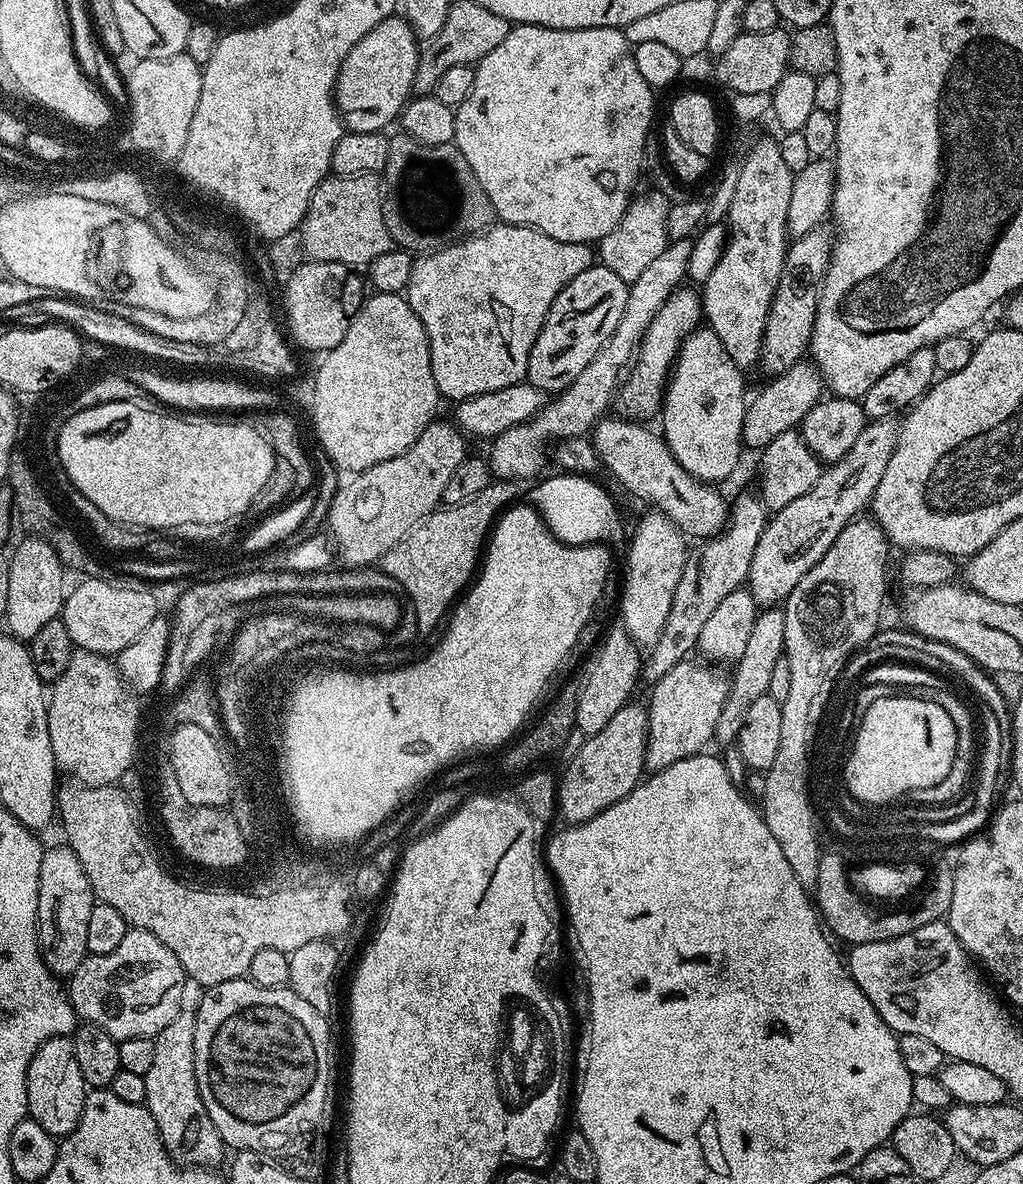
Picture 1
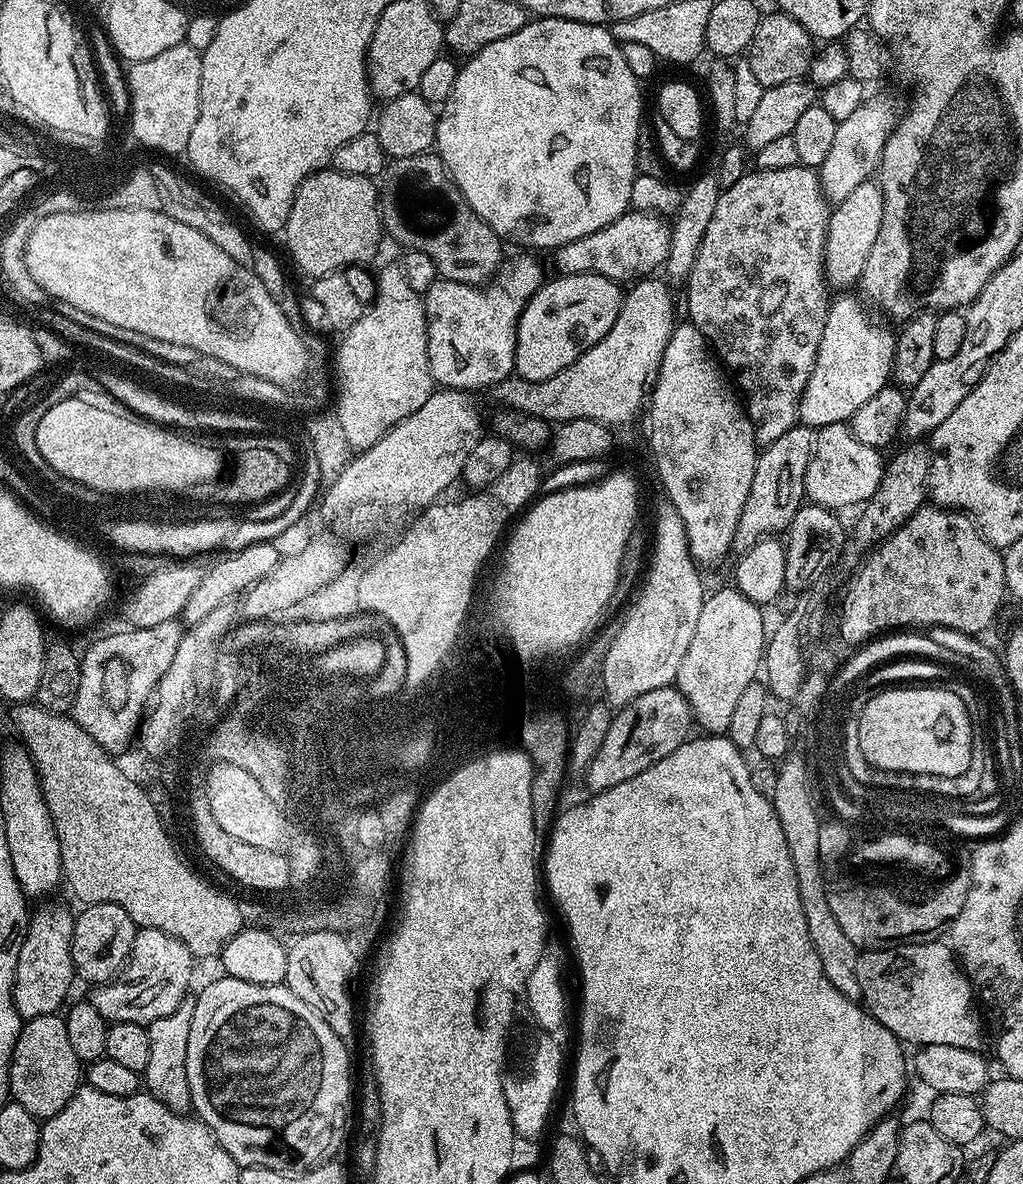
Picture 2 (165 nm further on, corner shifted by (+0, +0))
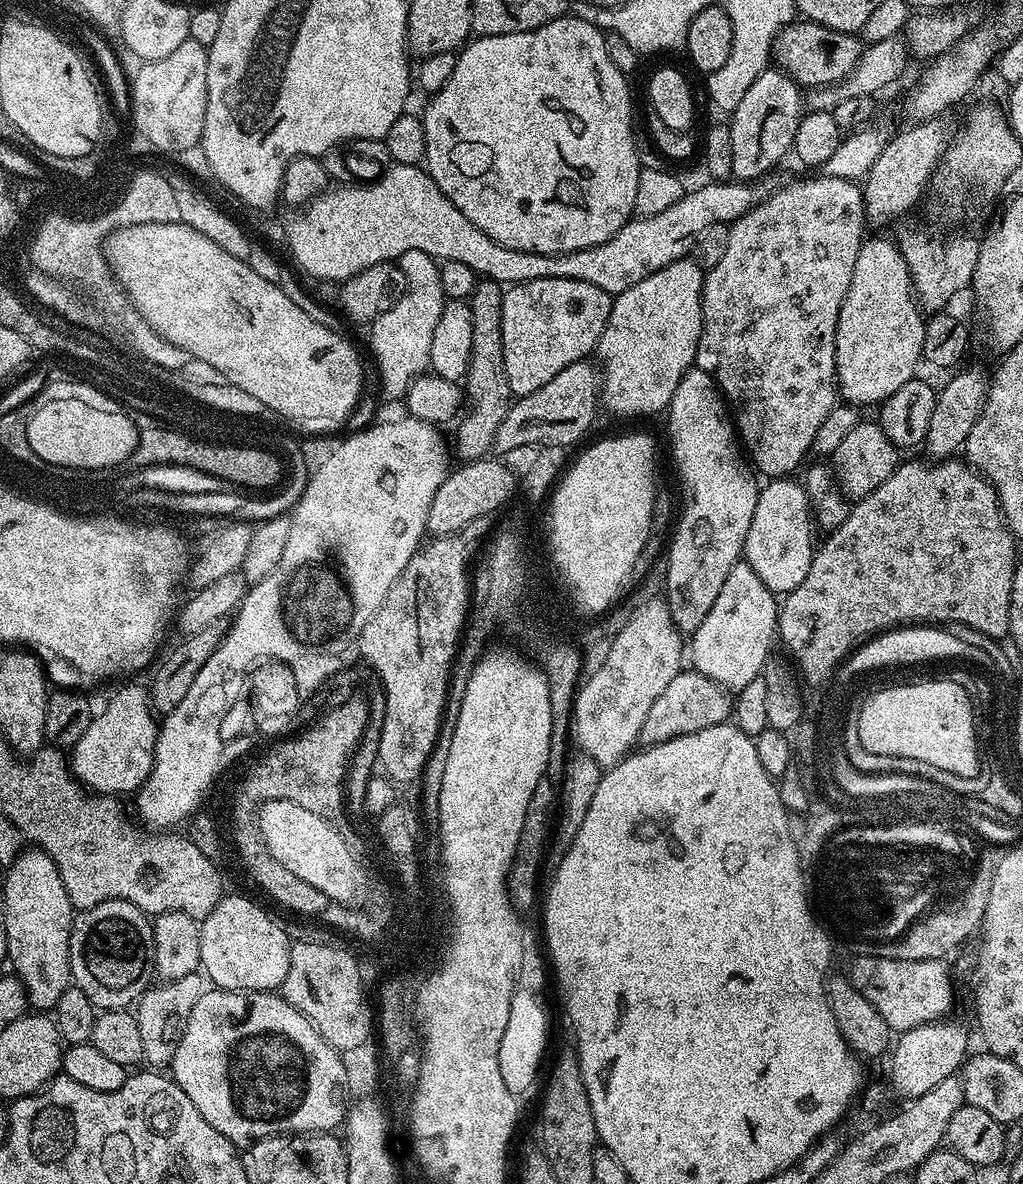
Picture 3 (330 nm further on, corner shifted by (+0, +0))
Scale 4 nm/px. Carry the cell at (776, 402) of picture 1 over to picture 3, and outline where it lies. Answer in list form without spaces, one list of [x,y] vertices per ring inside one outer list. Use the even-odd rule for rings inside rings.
[[[865,239],[858,250],[858,262],[854,262],[854,278],[850,278],[850,290],[842,302],[836,327],[836,386],[841,401],[865,406],[879,405],[894,390],[906,386],[917,375],[916,367],[922,364],[924,355],[924,321],[922,309],[916,303],[908,263],[899,247],[891,239]]]

